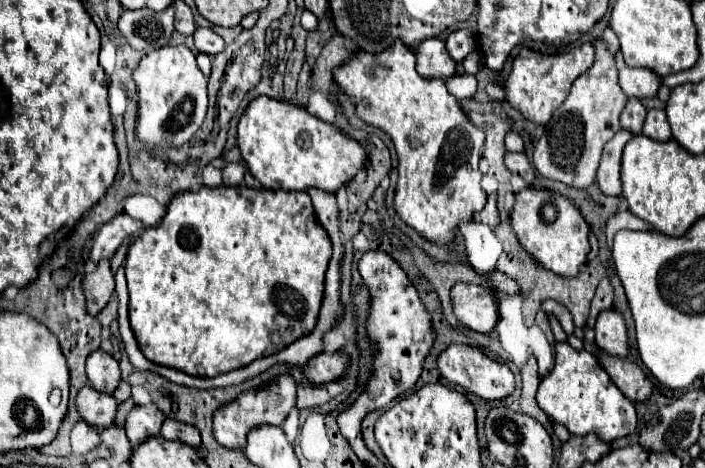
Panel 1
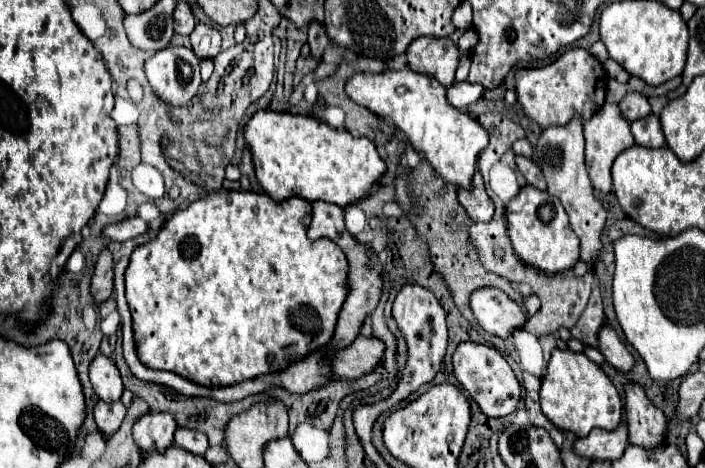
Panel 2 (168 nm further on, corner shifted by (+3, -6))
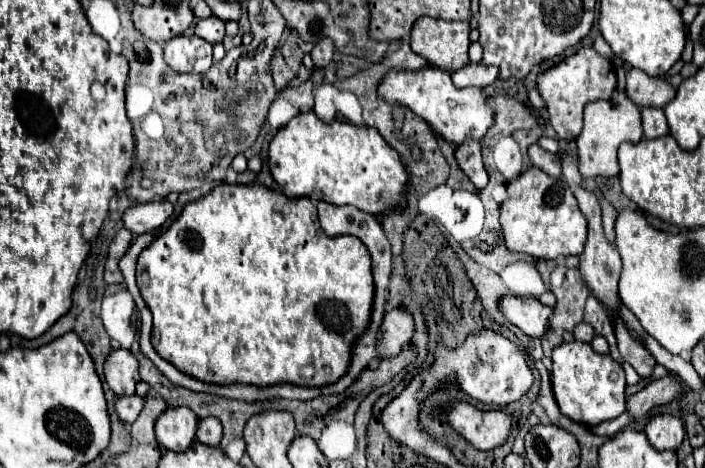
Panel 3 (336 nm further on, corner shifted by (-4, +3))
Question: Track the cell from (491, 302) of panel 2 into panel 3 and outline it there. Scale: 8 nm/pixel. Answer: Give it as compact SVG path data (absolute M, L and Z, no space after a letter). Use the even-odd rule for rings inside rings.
M503 296L499 300L499 312L521 332L531 338L541 338L547 332L547 318L551 314L549 306L543 306L537 298L517 298Z

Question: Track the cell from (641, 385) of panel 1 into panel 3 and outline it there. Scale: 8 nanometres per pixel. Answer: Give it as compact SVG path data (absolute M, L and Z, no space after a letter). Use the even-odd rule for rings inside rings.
M651 416L645 424L645 434L657 450L677 450L683 442L685 428L677 416Z

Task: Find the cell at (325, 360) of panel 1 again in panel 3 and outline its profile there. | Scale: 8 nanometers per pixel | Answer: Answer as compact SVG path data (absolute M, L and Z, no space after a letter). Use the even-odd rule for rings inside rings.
M391 308L381 324L381 334L377 342L379 360L393 358L413 336L413 318L403 308Z

